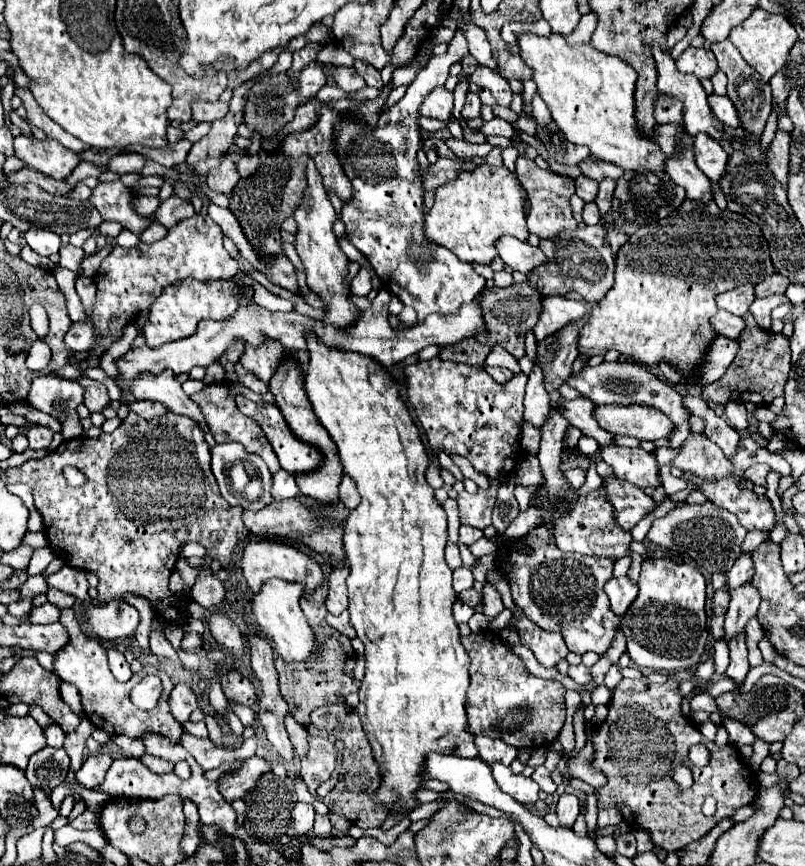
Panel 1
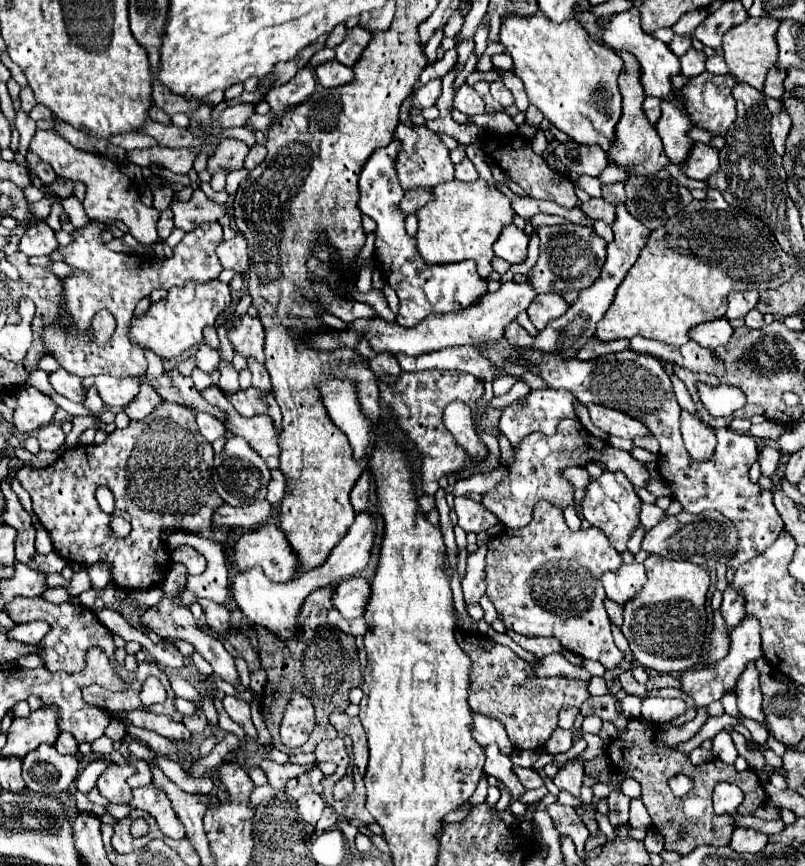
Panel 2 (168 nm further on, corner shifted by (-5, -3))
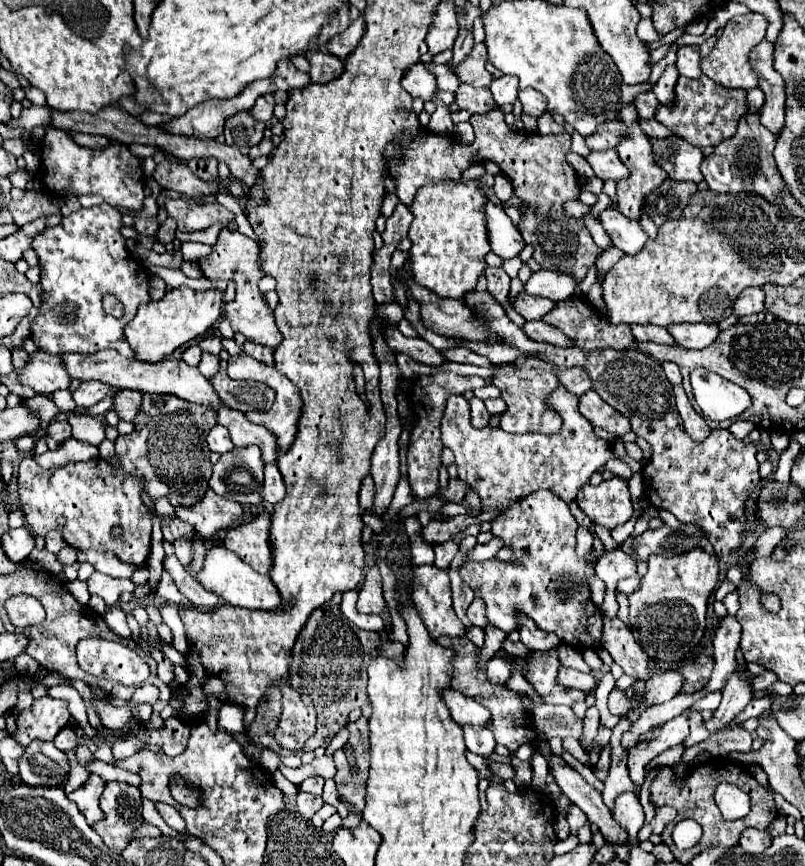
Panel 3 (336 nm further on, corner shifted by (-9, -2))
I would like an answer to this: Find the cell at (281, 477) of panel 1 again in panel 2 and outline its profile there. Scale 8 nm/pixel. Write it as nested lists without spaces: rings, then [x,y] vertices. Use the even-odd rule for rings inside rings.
[[[272,470],[272,480],[268,484],[268,496],[266,496],[266,500],[272,502],[274,506],[280,504],[282,498],[286,496],[286,486],[288,486],[286,476],[280,470]]]

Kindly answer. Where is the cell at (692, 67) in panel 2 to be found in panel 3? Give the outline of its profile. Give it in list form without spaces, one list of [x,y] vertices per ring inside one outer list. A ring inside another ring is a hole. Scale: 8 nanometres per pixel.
[[[684,45],[678,49],[678,59],[676,59],[676,67],[680,71],[680,75],[688,77],[688,79],[696,79],[700,77],[700,69],[698,69],[698,61],[700,61],[700,51],[698,45]]]

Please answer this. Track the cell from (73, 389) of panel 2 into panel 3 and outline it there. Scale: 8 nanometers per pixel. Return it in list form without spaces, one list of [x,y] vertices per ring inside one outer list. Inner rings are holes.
[[[46,351],[32,353],[24,369],[18,373],[18,379],[36,393],[52,393],[70,385],[70,377],[66,377],[66,371],[58,365],[58,355],[50,355]]]

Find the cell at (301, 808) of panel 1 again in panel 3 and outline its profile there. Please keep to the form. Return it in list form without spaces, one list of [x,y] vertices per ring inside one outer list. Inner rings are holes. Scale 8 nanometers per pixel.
[[[298,793],[296,797],[296,807],[298,807],[298,813],[306,819],[310,819],[320,807],[324,805],[324,801],[320,797],[314,797],[310,793]]]

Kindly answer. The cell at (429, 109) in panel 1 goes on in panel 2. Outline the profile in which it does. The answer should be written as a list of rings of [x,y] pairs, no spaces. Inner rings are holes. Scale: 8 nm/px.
[[[430,80],[426,86],[420,86],[414,90],[414,108],[424,110],[424,108],[436,106],[440,94],[442,94],[442,82]]]

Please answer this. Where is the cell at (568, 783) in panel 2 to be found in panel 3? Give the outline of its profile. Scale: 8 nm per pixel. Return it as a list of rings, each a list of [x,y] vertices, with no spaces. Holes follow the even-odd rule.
[[[592,705],[592,707],[588,707],[586,717],[584,717],[584,739],[582,739],[582,747],[588,747],[592,743],[592,739],[596,737],[598,723],[600,723],[600,715],[598,715],[598,709]]]

